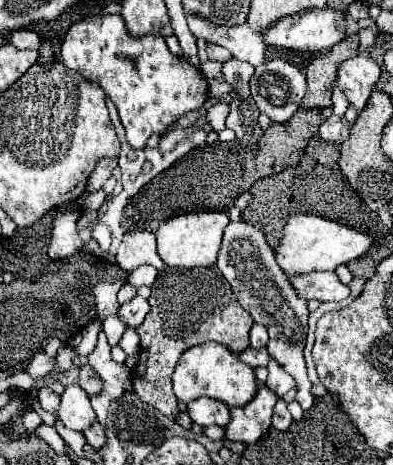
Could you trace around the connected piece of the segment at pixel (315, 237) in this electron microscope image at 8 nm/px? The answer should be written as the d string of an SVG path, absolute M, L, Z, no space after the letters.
M293 214L283 226L283 236L275 248L275 260L287 276L301 276L317 270L335 270L339 264L347 264L363 256L371 244L373 238L365 232L357 232L315 214Z

